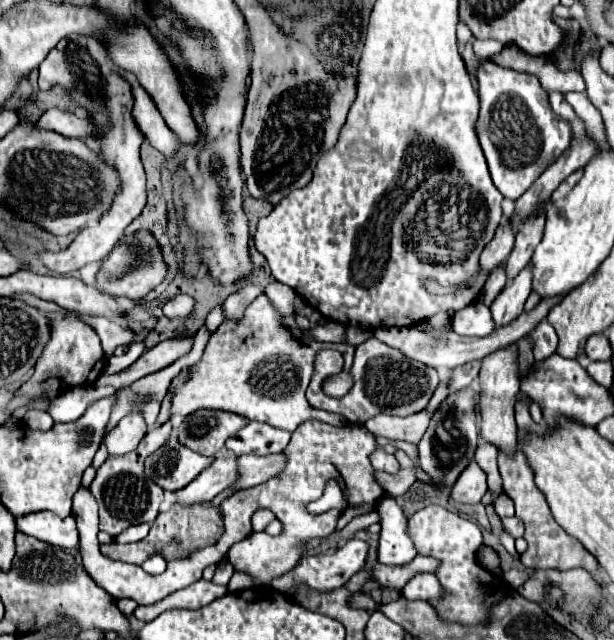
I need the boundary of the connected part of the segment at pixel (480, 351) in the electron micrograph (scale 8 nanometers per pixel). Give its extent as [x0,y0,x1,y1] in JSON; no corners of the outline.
[374,297,562,369]

